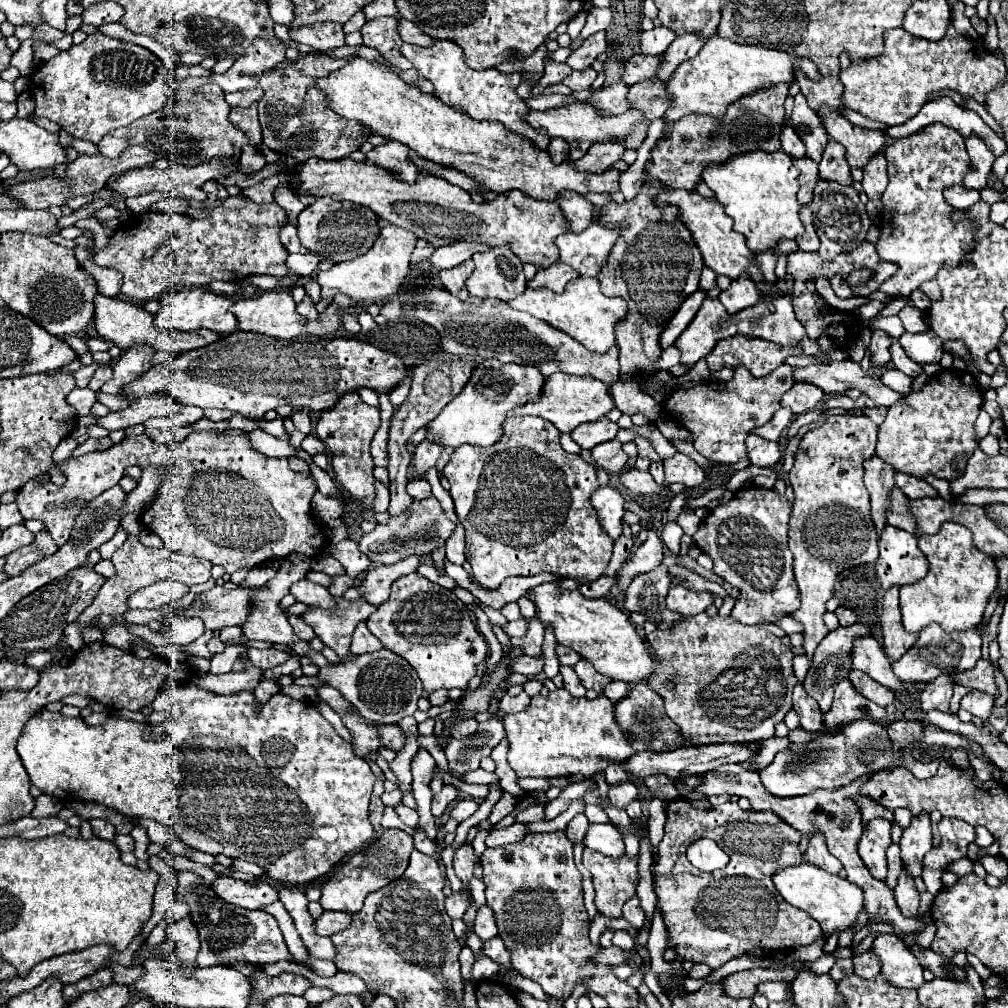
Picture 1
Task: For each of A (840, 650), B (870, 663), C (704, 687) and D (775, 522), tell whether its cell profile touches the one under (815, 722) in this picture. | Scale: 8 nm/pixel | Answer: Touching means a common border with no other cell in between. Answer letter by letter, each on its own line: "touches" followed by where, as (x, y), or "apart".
A: touches (812, 698)
B: apart
C: touches (792, 696)
D: apart

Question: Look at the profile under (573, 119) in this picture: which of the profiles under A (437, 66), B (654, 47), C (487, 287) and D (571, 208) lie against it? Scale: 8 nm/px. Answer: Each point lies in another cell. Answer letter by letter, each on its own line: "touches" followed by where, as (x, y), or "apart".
A: touches (534, 127)
B: apart
C: apart
D: apart

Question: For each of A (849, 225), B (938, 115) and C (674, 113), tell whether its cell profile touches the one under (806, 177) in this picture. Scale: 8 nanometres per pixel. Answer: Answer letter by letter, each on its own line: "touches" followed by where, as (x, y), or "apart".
A: touches (813, 190)
B: apart
C: apart

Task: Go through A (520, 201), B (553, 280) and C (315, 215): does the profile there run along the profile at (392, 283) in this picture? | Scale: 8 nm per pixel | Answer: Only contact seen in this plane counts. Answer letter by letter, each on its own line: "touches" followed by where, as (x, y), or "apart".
A: touches (407, 230)
B: apart
C: touches (364, 253)

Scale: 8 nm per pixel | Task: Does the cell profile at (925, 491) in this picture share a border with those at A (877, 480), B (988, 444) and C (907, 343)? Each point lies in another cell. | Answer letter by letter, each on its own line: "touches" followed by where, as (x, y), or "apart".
A: touches (893, 479)
B: apart
C: apart

